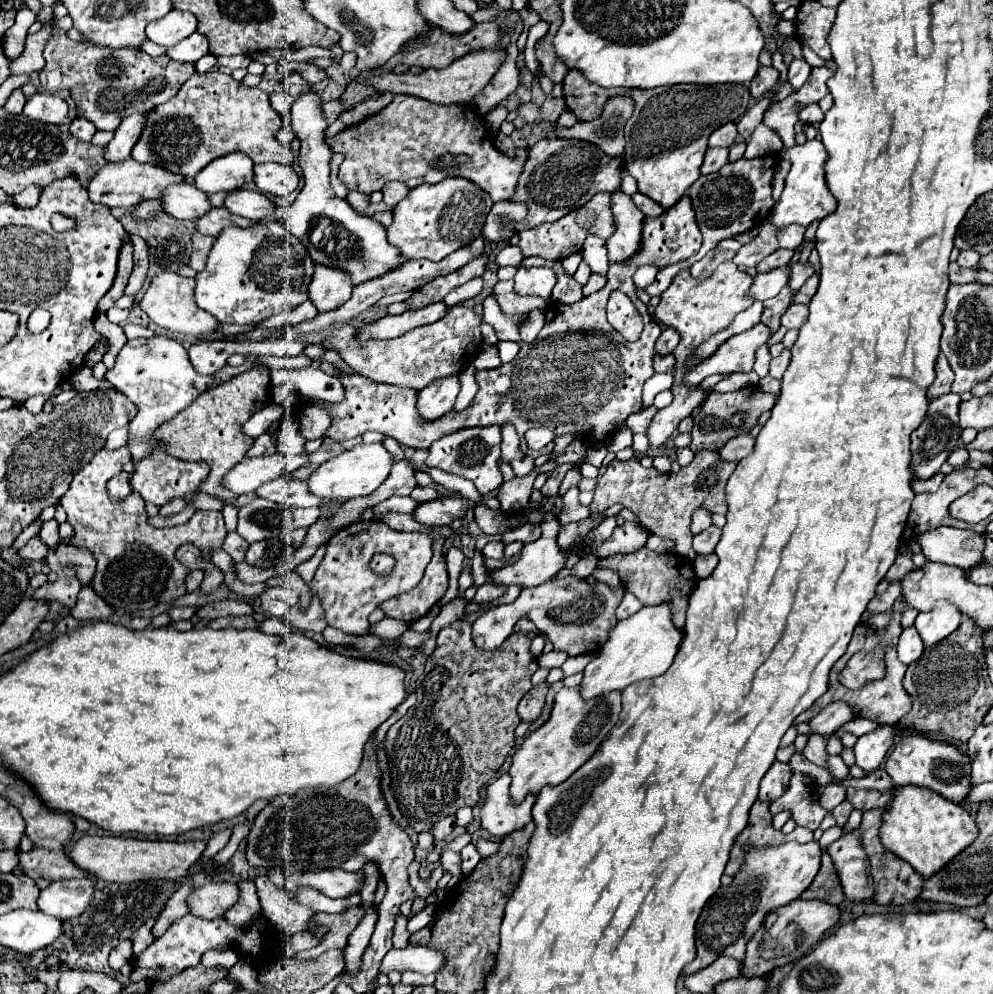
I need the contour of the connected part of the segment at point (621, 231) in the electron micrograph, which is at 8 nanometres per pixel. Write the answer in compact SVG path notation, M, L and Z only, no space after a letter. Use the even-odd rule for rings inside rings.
M621 189L611 193L611 211L615 217L615 233L607 241L609 261L625 261L639 249L645 215L633 205L631 195L625 195Z

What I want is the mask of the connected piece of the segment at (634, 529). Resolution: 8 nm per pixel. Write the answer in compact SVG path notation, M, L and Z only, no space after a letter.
M625 521L623 525L615 527L613 535L607 541L603 541L601 545L595 543L593 553L597 557L609 557L615 553L635 553L637 549L645 547L649 535L651 533L643 525L635 521Z

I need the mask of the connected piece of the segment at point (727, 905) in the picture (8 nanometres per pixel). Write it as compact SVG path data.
M817 841L809 843L785 843L779 847L767 849L749 849L745 855L745 865L741 873L733 877L729 887L717 889L717 893L709 899L701 911L697 921L697 957L685 965L683 975L689 977L707 965L711 965L717 957L745 957L745 945L757 933L767 913L777 907L787 905L797 899L815 879L821 865L821 847Z

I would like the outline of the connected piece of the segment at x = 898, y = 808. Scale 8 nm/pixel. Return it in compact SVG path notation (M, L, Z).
M913 785L897 787L881 823L881 843L897 857L905 859L923 879L939 873L955 855L967 849L975 837L975 819L961 805L951 803L929 789Z

